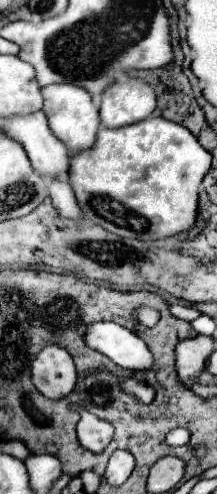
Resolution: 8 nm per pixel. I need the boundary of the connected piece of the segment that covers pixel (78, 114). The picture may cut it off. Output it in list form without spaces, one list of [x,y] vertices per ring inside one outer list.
[[[60,82],[60,84],[44,86],[42,98],[44,98],[44,114],[48,118],[52,132],[56,134],[56,138],[60,138],[70,152],[88,150],[88,146],[92,146],[92,142],[96,140],[96,132],[100,130],[98,106],[94,104],[90,92],[76,84]]]

